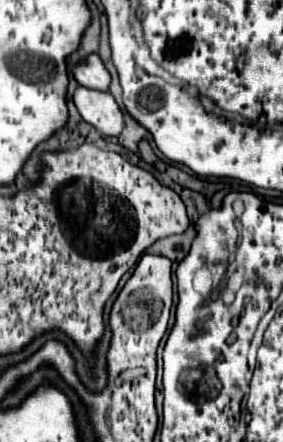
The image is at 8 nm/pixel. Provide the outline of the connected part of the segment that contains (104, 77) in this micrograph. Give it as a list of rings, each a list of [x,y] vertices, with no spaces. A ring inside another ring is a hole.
[[[90,54],[86,58],[86,62],[78,64],[72,72],[74,72],[74,78],[78,80],[78,84],[82,84],[86,88],[102,90],[102,92],[108,92],[108,88],[110,88],[110,80],[112,80],[110,72],[106,70],[106,66],[102,64],[98,54]]]

